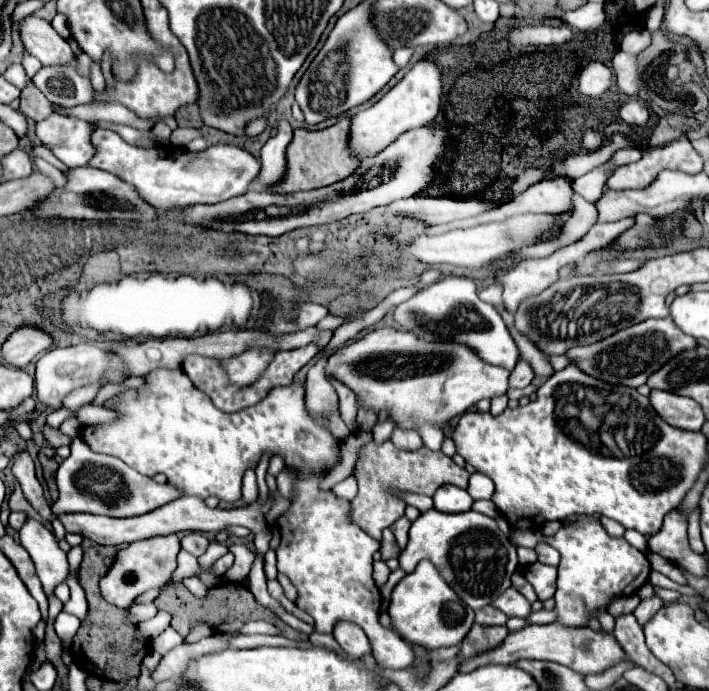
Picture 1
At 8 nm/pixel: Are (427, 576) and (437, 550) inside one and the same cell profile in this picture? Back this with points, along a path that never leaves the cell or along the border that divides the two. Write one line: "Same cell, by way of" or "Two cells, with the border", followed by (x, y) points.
Two cells, with the border (408, 574), (413, 573), (422, 560), (429, 560), (435, 565), (444, 582), (447, 582), (448, 586), (451, 586), (452, 590), (461, 598)

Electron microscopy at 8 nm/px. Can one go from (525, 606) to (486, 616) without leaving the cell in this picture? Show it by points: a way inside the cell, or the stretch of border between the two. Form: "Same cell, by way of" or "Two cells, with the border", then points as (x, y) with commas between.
Two cells, with the border (490, 606), (495, 607), (495, 609), (499, 609), (499, 611), (503, 612), (508, 618)

